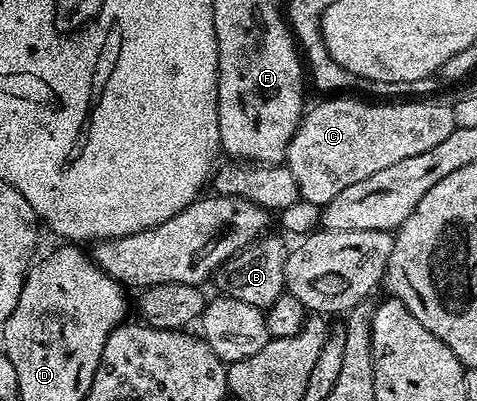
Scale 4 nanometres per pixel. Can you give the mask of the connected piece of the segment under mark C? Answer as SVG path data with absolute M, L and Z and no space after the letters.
M329 96L321 102L317 107L310 109L308 113L302 117L300 124L297 126L292 140L289 141L289 153L287 155L287 165L291 176L295 180L295 184L299 188L301 198L306 202L315 204L316 206L326 206L331 200L335 200L338 192L343 192L343 188L363 180L367 176L371 176L375 172L387 168L391 164L396 164L399 160L407 160L407 156L419 156L419 152L427 152L427 148L435 148L435 144L439 144L442 140L447 140L447 136L451 136L451 132L457 129L455 120L453 119L453 107L441 102L389 102L386 106L368 106L365 102L360 102L357 98L345 98L346 96Z

